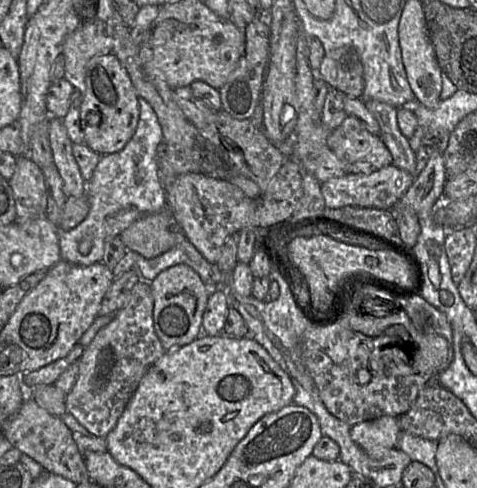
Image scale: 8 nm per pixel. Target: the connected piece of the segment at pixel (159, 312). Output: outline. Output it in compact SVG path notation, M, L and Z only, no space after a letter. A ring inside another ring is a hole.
M178 264L160 272L150 285L154 299L154 329L163 348L173 350L197 339L202 334L203 313L210 296L199 274L186 264Z

